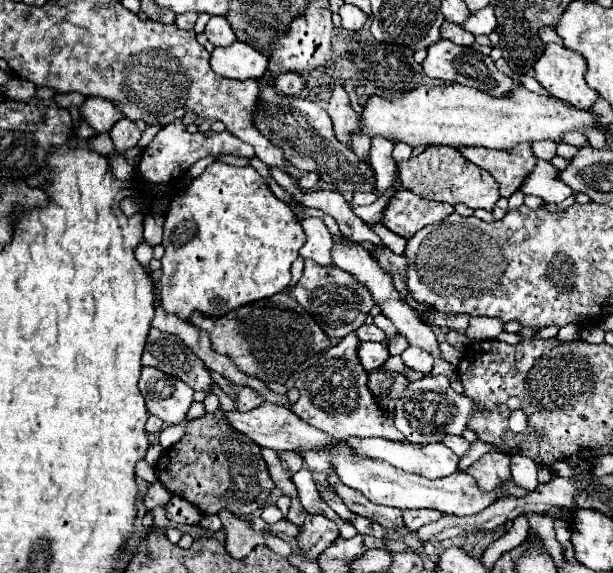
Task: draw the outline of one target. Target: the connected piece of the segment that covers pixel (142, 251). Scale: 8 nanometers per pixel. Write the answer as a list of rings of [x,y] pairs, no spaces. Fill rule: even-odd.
[[[143,240],[143,242],[137,244],[137,248],[135,248],[135,258],[137,258],[137,262],[141,262],[141,266],[149,268],[149,262],[151,262],[151,258],[153,258],[153,246],[149,246],[149,244]]]

